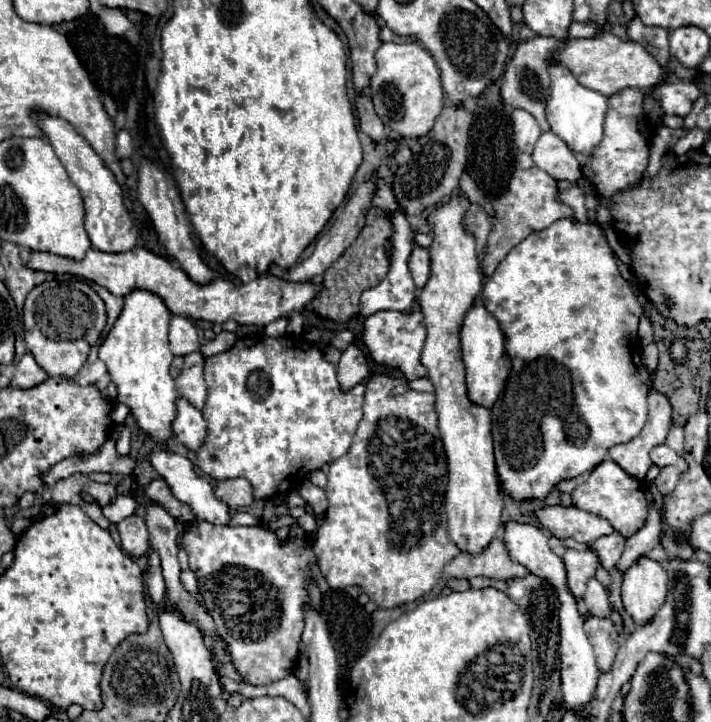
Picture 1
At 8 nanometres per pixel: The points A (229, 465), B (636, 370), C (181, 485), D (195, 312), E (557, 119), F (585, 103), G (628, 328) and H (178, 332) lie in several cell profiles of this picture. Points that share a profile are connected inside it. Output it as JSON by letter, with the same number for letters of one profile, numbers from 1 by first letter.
{"A":1,"B":2,"C":3,"D":4,"E":5,"F":5,"G":2,"H":6}

